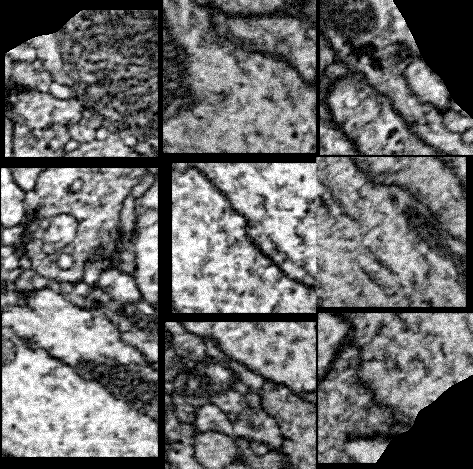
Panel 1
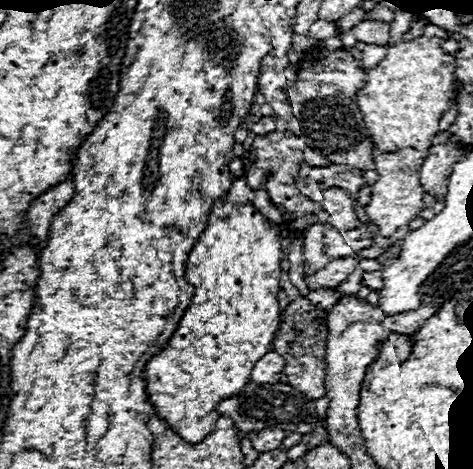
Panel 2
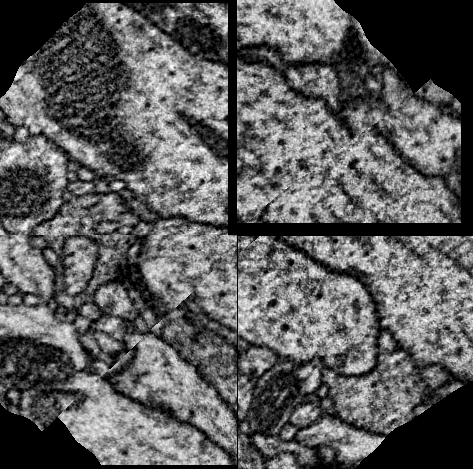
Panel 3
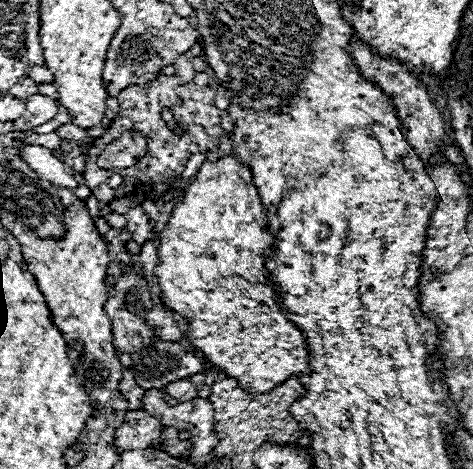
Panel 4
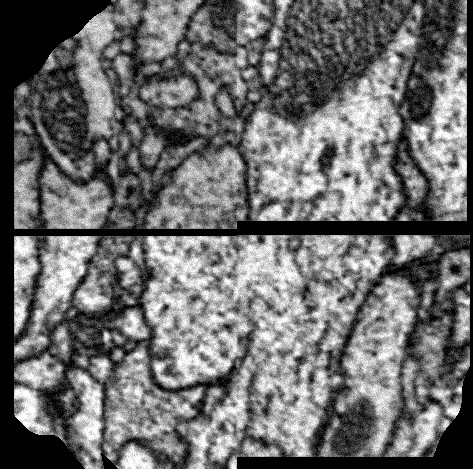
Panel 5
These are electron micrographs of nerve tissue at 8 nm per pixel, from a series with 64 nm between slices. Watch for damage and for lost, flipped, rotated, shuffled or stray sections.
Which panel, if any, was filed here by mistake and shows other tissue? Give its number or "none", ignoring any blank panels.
none

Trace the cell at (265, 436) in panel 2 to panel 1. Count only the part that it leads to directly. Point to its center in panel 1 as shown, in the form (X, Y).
(231, 401)

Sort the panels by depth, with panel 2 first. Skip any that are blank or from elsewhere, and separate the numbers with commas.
2, 3, 5, 4, 1

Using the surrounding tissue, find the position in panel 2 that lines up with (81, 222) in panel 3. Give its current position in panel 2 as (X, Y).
(288, 155)

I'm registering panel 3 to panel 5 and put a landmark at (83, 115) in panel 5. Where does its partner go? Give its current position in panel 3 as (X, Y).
(41, 343)

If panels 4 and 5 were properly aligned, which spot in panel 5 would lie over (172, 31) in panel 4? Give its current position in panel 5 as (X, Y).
(249, 15)

